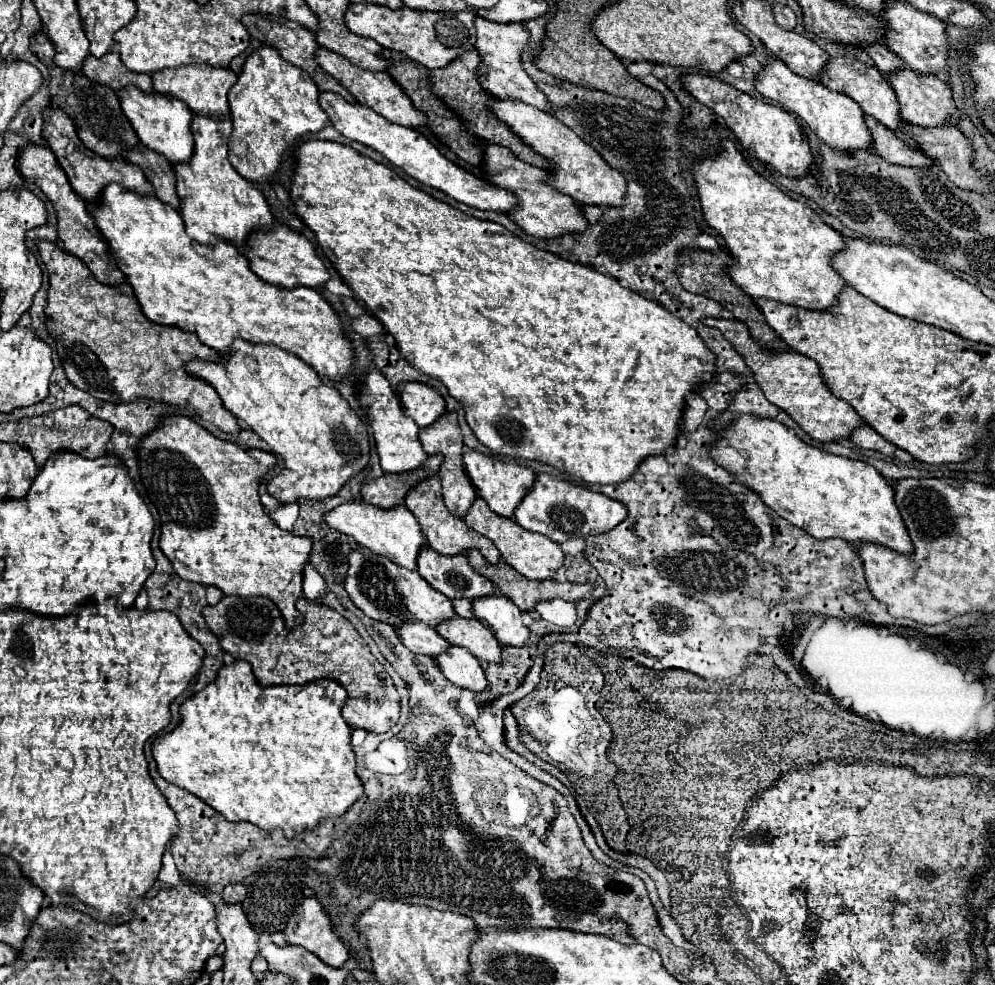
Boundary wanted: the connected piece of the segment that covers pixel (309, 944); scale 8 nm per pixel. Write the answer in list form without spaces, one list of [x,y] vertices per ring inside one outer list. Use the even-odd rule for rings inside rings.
[[[306,898],[284,930],[288,944],[304,946],[314,952],[322,962],[334,968],[342,968],[348,960],[348,946],[334,936],[330,916],[324,912],[318,898]]]

